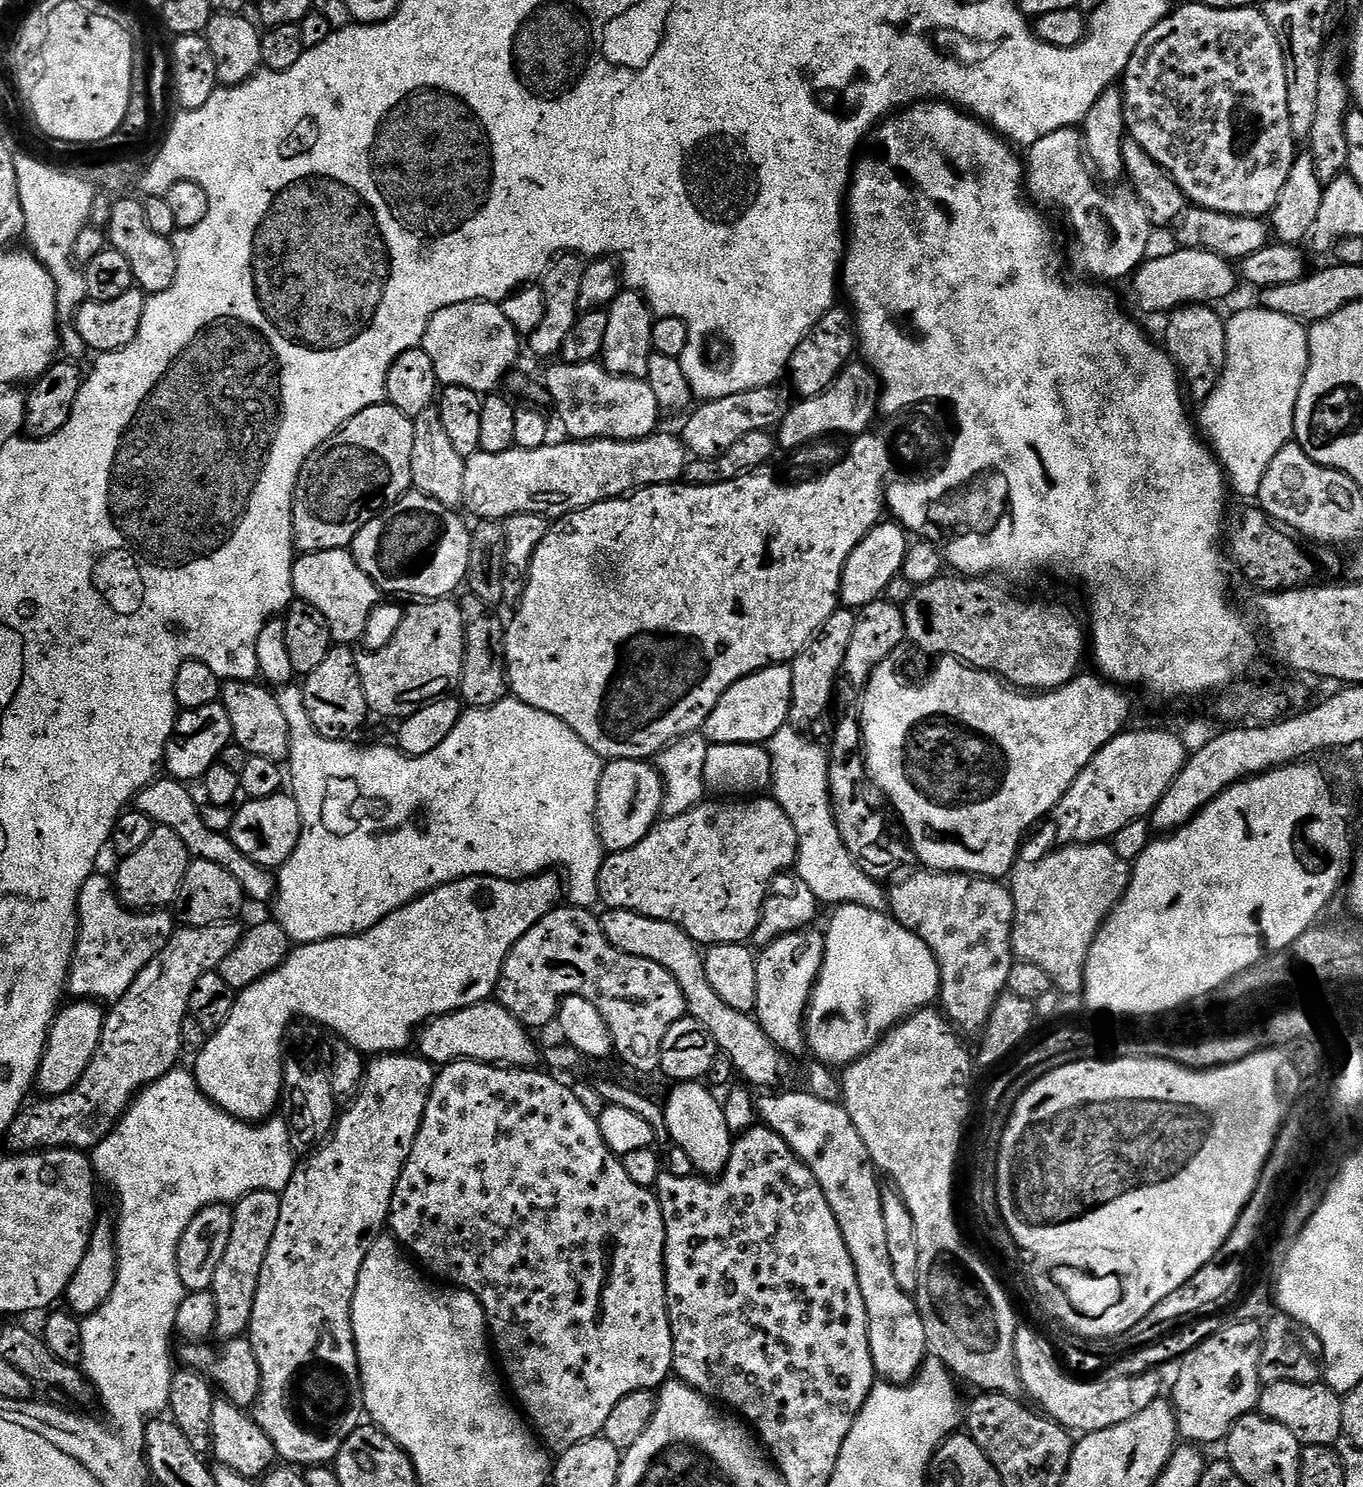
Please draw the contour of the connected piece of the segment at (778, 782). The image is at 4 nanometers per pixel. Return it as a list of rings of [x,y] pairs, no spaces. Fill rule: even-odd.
[[[785,726],[766,744],[772,755],[771,791],[782,810],[786,810],[798,836],[795,875],[810,886],[814,898],[821,905],[853,904],[883,912],[888,908],[885,885],[870,879],[846,850],[842,838],[838,838],[838,826],[834,822],[832,803],[828,797],[827,751],[804,736],[807,735],[803,731]]]

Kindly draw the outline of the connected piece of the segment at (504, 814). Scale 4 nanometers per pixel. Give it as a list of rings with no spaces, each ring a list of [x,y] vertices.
[[[292,690],[281,691],[278,699],[282,714],[286,714],[290,726],[290,750],[286,768],[289,768],[287,771],[290,773],[290,795],[298,802],[300,811],[300,841],[294,854],[290,854],[288,861],[278,869],[278,899],[275,901],[274,920],[282,926],[282,930],[286,930],[293,945],[313,944],[339,936],[358,936],[411,900],[417,900],[438,886],[449,884],[451,880],[461,880],[463,876],[496,876],[499,880],[521,881],[529,876],[539,876],[542,872],[559,870],[566,881],[566,900],[568,896],[567,903],[571,907],[591,909],[592,903],[595,905],[599,901],[598,874],[604,865],[606,849],[600,843],[600,834],[596,831],[596,803],[605,761],[594,750],[590,750],[590,746],[586,746],[586,742],[582,742],[582,738],[578,738],[578,734],[574,734],[566,722],[521,700],[505,698],[489,708],[464,710],[442,746],[434,746],[434,750],[414,756],[405,754],[396,746],[387,748],[384,744],[376,744],[373,748],[355,748],[348,740],[331,740],[318,734],[310,722],[310,714],[303,711],[303,691],[288,691]]]

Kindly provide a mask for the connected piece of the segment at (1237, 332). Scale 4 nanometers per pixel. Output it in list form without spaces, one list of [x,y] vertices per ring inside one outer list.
[[[1259,306],[1244,308],[1226,320],[1226,366],[1218,386],[1202,402],[1198,424],[1207,443],[1224,468],[1231,491],[1240,496],[1259,497],[1262,478],[1282,446],[1293,443],[1294,414],[1298,394],[1308,369],[1308,328],[1286,314],[1274,314]]]

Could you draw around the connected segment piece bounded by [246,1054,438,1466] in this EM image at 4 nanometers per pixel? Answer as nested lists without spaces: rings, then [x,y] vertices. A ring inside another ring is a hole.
[[[380,1054],[375,1057],[376,1060],[367,1065],[364,1074],[364,1085],[360,1088],[359,1094],[355,1100],[347,1105],[348,1112],[339,1117],[334,1131],[329,1135],[326,1142],[321,1143],[319,1147],[311,1153],[308,1161],[301,1163],[297,1167],[296,1173],[290,1178],[286,1190],[280,1193],[280,1213],[278,1214],[278,1230],[274,1230],[274,1238],[270,1242],[270,1250],[266,1254],[266,1262],[262,1266],[262,1274],[258,1282],[258,1290],[254,1298],[254,1310],[252,1311],[252,1321],[248,1324],[246,1333],[247,1339],[252,1342],[252,1349],[258,1358],[260,1367],[260,1396],[254,1405],[254,1419],[262,1430],[274,1442],[277,1457],[281,1461],[287,1462],[292,1466],[328,1466],[333,1463],[342,1450],[342,1442],[350,1438],[354,1429],[361,1427],[365,1419],[364,1410],[364,1392],[360,1388],[360,1363],[356,1353],[356,1339],[352,1329],[352,1303],[354,1302],[354,1290],[358,1286],[358,1274],[362,1270],[362,1262],[366,1254],[372,1249],[372,1244],[385,1231],[386,1225],[390,1220],[392,1211],[392,1199],[394,1190],[398,1186],[398,1178],[406,1166],[406,1162],[412,1153],[412,1147],[416,1141],[416,1135],[420,1129],[420,1123],[424,1117],[424,1111],[428,1105],[428,1099],[432,1093],[432,1087],[436,1084],[438,1075],[437,1069],[429,1060],[425,1060],[419,1054]],[[302,1383],[308,1388],[328,1387],[328,1393],[312,1392],[308,1396],[305,1404],[300,1404],[300,1396],[296,1393],[296,1384]]]

